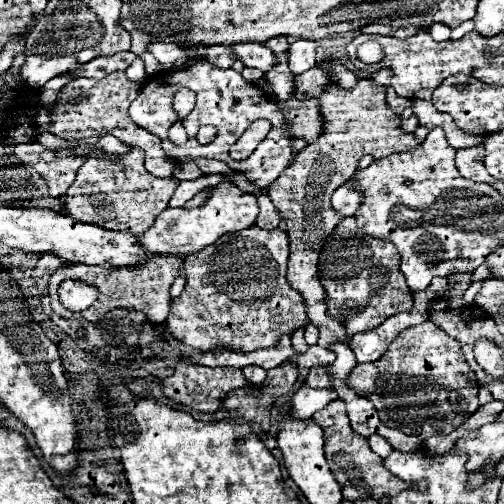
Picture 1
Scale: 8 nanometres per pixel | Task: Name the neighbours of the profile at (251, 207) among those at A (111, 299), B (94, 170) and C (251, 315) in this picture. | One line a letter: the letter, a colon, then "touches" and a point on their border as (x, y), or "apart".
A: touches (167, 254)
B: touches (154, 222)
C: touches (218, 239)

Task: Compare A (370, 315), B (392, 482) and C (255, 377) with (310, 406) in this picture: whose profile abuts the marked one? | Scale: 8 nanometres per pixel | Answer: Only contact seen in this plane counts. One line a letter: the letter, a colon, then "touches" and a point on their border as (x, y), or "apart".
A: apart
B: touches (325, 406)
C: apart

